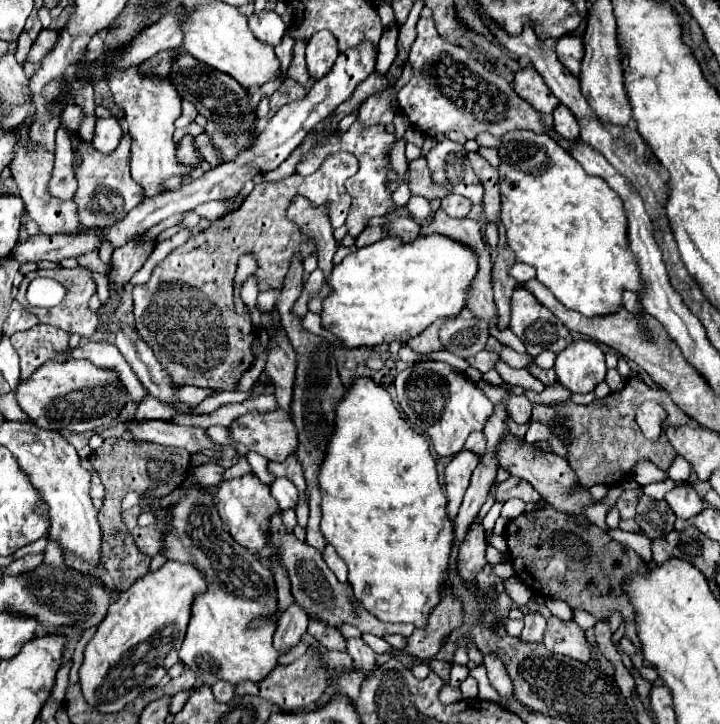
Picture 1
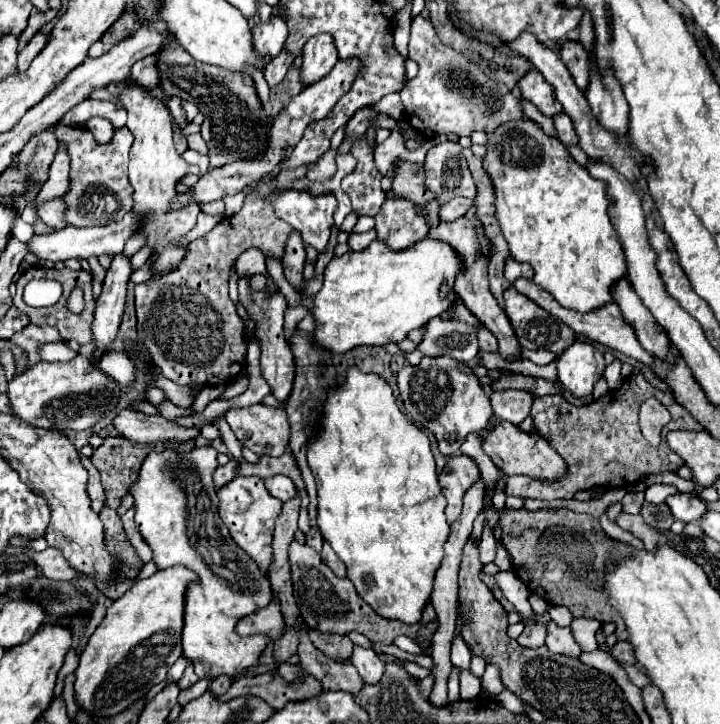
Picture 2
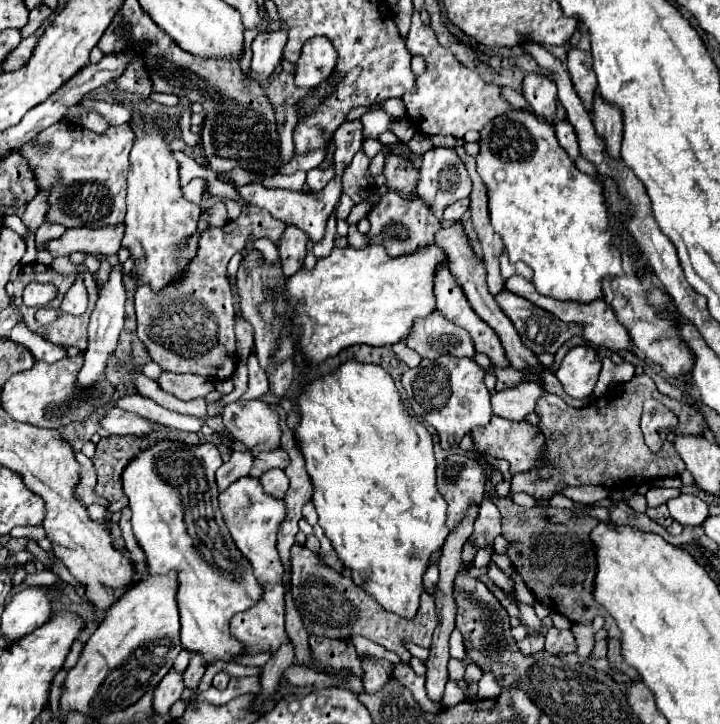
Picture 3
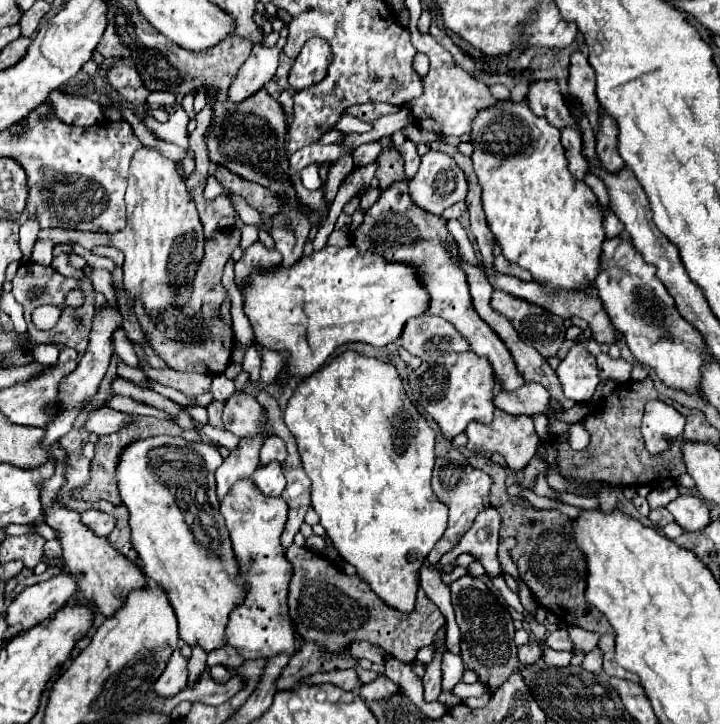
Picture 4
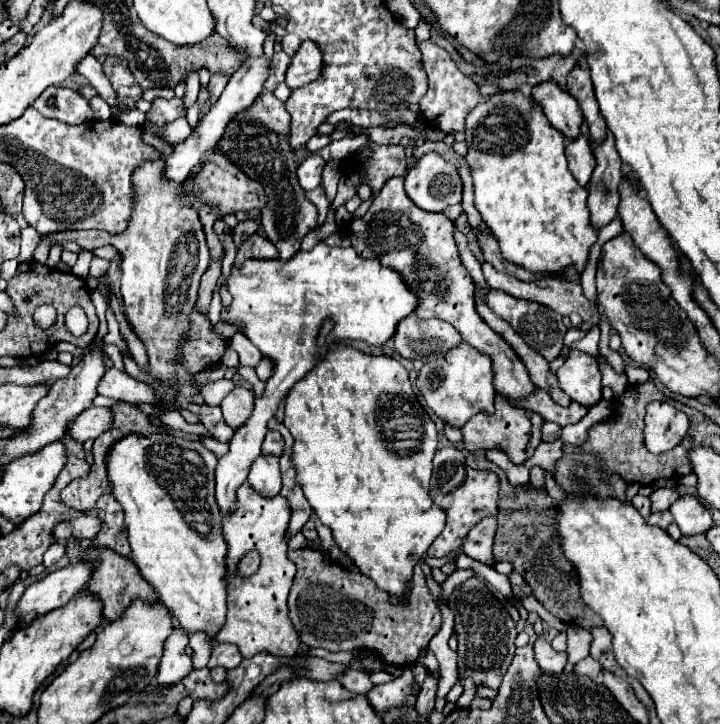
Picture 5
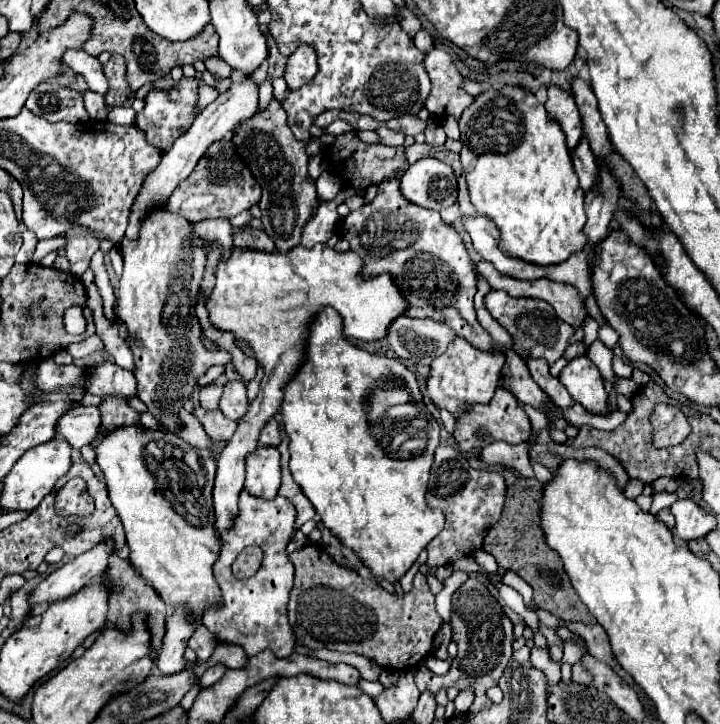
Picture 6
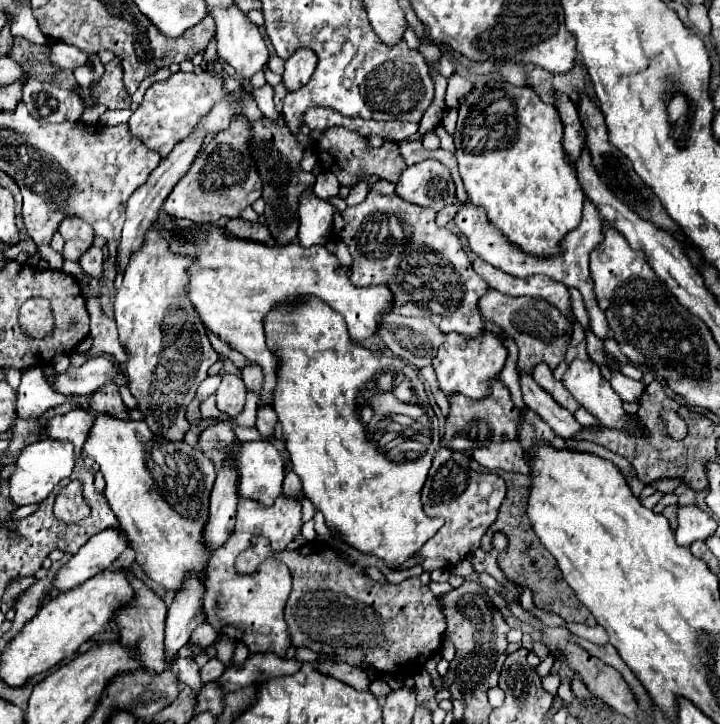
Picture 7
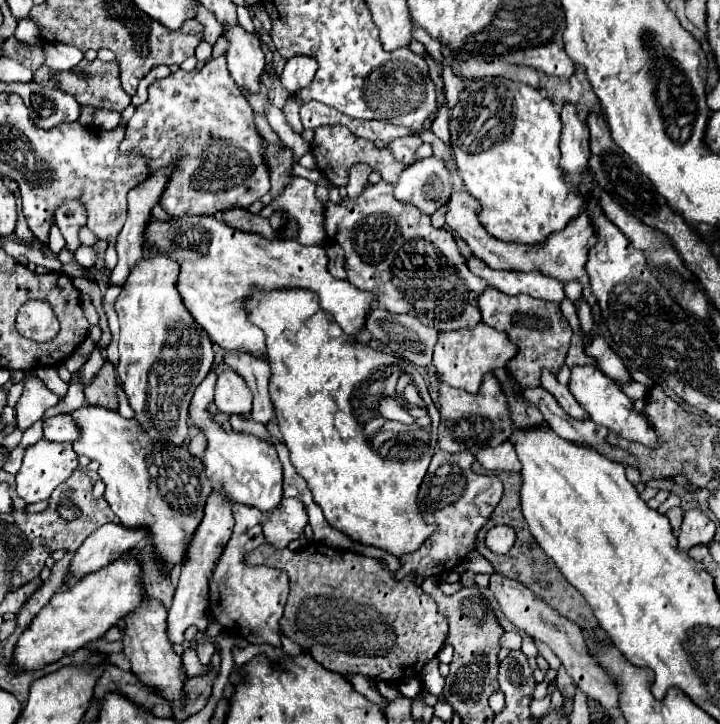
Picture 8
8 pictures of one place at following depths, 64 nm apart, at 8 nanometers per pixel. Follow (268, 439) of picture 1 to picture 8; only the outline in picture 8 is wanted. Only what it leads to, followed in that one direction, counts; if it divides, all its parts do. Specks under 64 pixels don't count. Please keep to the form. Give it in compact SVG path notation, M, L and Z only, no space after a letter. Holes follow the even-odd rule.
M222 370L216 382L214 404L226 414L246 414L252 410L252 390L234 370Z

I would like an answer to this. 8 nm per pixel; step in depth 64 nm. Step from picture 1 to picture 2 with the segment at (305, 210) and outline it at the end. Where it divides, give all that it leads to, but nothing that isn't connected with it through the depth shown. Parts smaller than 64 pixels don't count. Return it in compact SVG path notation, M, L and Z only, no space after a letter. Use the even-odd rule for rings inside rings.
M282 190L266 196L278 218L288 222L304 238L304 244L314 246L318 252L324 250L330 236L332 214L338 200L332 192L312 196L300 190Z

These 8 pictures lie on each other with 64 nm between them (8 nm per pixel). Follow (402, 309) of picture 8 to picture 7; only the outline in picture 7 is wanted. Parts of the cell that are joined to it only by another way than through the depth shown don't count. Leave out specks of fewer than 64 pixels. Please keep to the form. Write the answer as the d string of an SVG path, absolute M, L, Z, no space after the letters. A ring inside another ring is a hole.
M320 172L320 177L317 178L317 182L314 185L314 193L317 197L327 200L332 196L338 194L338 179L334 174L328 174L328 172ZM378 180L378 182L370 188L370 192L368 192L368 196L366 196L366 200L364 200L362 204L348 206L344 212L340 212L340 210L334 212L334 234L348 246L348 250L350 250L350 254L352 254L350 282L352 282L354 286L362 286L362 288L364 288L364 286L386 284L386 286L392 290L392 294L394 294L392 312L402 314L402 316L422 316L422 318L428 318L428 320L432 320L442 332L458 332L458 334L464 334L464 336L478 336L478 334L482 332L482 318L480 318L480 310L478 310L478 300L480 300L480 296L484 296L484 292L488 292L488 284L486 284L486 280L482 280L482 278L472 270L472 264L470 264L470 260L468 260L464 248L460 246L458 236L456 236L454 232L450 232L448 228L438 228L438 226L434 224L434 216L436 216L436 212L434 212L432 208L420 208L420 206L416 206L416 204L410 204L410 202L400 200L400 198L394 194L394 184L392 184L392 182L388 182L388 180Z

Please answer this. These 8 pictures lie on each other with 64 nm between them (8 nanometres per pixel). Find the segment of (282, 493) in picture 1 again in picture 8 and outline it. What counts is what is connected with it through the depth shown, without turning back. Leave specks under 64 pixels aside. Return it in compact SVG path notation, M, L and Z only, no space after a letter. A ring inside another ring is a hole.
M216 370L208 372L208 376L196 386L190 404L190 418L198 426L198 430L206 434L208 440L202 458L204 474L214 482L214 486L224 494L226 500L240 502L258 510L274 510L282 502L282 464L278 460L276 448L274 444L264 442L248 432L228 432L214 420L214 414L208 412L208 406L214 402L216 376Z

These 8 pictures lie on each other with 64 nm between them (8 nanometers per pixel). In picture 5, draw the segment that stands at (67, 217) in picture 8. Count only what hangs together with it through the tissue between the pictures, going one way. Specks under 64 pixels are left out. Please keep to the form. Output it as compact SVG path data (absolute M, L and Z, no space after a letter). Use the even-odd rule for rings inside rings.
M82 248L80 252L78 252L78 260L76 260L76 264L72 266L72 274L76 274L76 276L80 276L82 280L88 276L88 268L90 268L90 262L94 260L94 250L86 250L86 248Z

